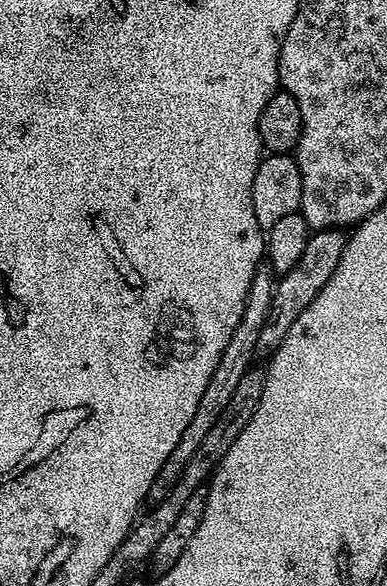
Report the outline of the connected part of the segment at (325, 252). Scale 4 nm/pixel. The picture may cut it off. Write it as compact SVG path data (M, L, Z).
M319 229L310 236L307 247L303 255L299 257L299 263L291 267L276 282L271 299L271 311L267 315L267 321L263 323L263 331L259 331L259 341L257 343L257 352L261 355L271 355L283 343L287 331L291 331L291 323L307 311L307 307L327 287L327 279L335 275L335 267L339 267L339 259L345 250L347 237L339 229Z

